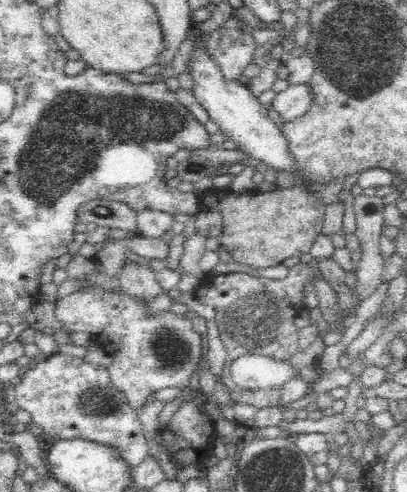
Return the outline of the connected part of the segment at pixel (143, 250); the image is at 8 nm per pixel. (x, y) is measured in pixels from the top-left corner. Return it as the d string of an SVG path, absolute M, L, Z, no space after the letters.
M124 238L124 240L110 240L104 244L104 248L96 254L100 262L104 264L104 272L108 276L118 276L118 270L122 270L124 260L128 254L136 254L150 260L168 260L170 246L162 238Z

